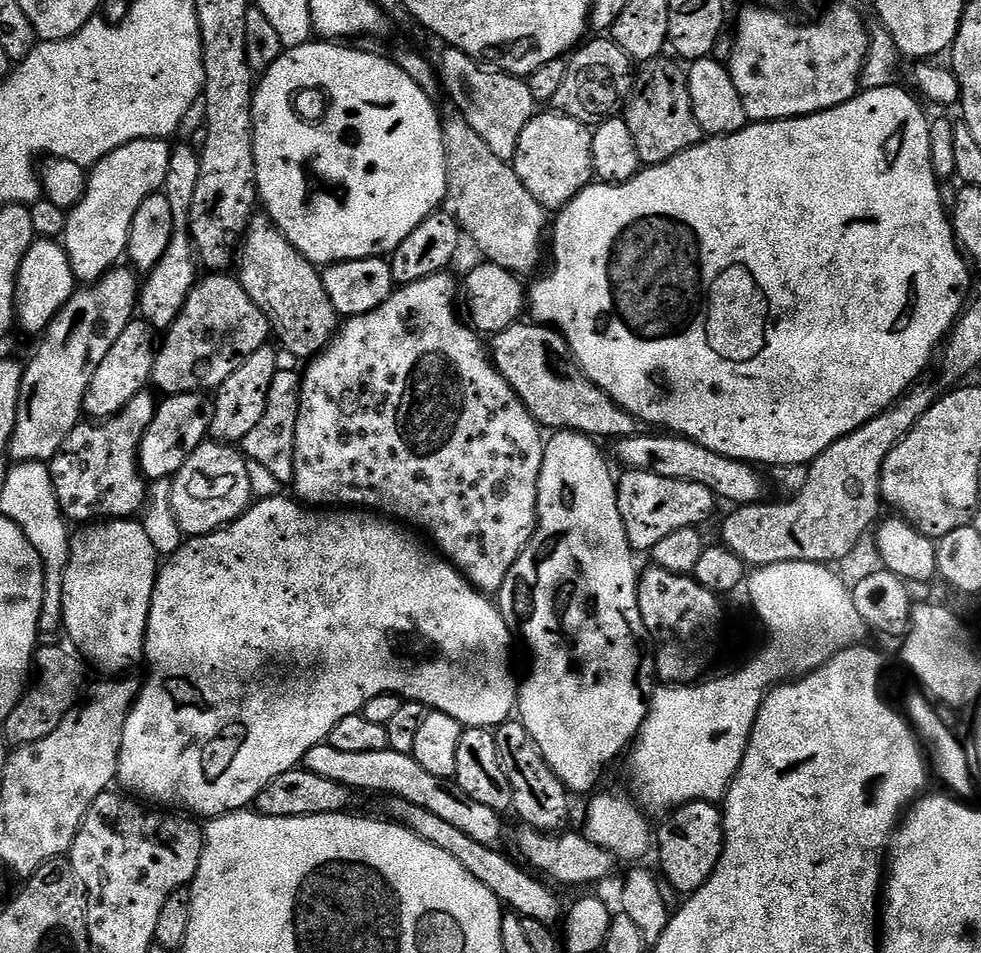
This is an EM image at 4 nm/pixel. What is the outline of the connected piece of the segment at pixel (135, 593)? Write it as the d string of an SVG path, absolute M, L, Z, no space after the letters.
M130 518L92 522L76 531L71 535L69 562L63 575L63 629L72 640L72 646L87 663L92 662L105 675L116 676L125 673L122 671L143 657L160 556L150 542L143 523Z

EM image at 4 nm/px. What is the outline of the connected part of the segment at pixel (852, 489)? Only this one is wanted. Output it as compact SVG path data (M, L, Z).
M924 383L913 384L892 407L885 408L882 414L870 418L870 422L866 422L849 436L838 438L830 447L822 450L822 454L818 454L818 458L807 465L808 477L804 485L793 495L796 496L793 500L784 500L781 504L741 504L732 510L724 520L723 545L738 554L745 565L756 568L786 561L835 564L834 562L846 559L855 550L860 539L867 534L868 527L870 532L873 525L881 519L880 475L890 450L894 450L894 446L898 446L902 438L906 438L906 434L922 418L922 414L926 414L926 410L930 410L930 406L936 404L938 391L936 392L934 385Z

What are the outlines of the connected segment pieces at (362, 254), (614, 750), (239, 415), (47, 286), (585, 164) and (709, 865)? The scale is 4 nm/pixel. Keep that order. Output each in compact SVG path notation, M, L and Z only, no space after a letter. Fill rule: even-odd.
M309 42L285 50L278 62L259 77L252 94L252 133L259 203L284 237L317 266L387 257L406 238L406 234L410 234L410 230L445 203L448 194L448 150L444 145L442 116L432 105L433 97L420 89L418 82L414 82L414 78L410 78L410 74L402 71L387 55L375 56L372 52L340 47L344 46L336 42Z
M556 430L551 433L550 439L544 445L542 470L538 492L538 510L536 511L536 529L518 562L508 575L508 584L512 588L512 600L516 603L516 612L524 619L524 640L532 651L532 669L528 677L523 677L518 688L518 719L521 724L530 730L534 742L538 742L538 750L542 750L542 758L558 774L558 778L567 786L569 793L588 792L604 776L604 771L629 751L630 745L635 741L644 719L648 716L650 707L650 693L654 683L654 652L650 647L648 627L644 624L642 610L638 602L638 567L636 568L637 553L630 546L626 538L626 526L622 526L622 518L618 514L618 494L616 486L617 477L612 476L608 469L608 460L600 453L600 448L591 436L584 436L581 432Z
M265 346L254 350L254 354L250 354L250 358L246 358L246 362L242 362L242 366L238 366L238 370L234 370L234 374L230 374L230 378L226 378L226 382L222 382L220 387L215 389L216 409L210 433L213 441L229 446L239 445L246 438L246 434L254 430L254 425L261 420L262 414L266 414L270 382L274 382L274 374L278 371L277 349L273 348Z
M35 239L22 258L16 279L16 319L24 332L42 334L52 319L64 309L66 302L77 291L78 281L70 266L70 258L63 243L55 240Z
M547 111L533 116L526 130L522 130L514 167L522 186L526 186L526 190L530 190L534 198L538 198L543 208L559 210L565 208L582 189L593 183L593 129L562 112Z
M692 800L675 809L667 817L668 821L658 828L658 852L660 848L660 868L663 879L668 879L669 889L677 888L683 894L697 892L712 876L714 866L724 845L724 818L715 803L706 800Z

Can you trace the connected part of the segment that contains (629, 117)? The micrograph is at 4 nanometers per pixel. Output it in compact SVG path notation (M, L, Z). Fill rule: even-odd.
M664 59L651 61L649 68L652 69L645 74L644 85L641 88L639 85L633 91L622 113L622 118L630 126L630 134L634 134L634 146L644 166L666 162L693 148L702 139L694 110L690 106L690 86L685 65L675 59Z

